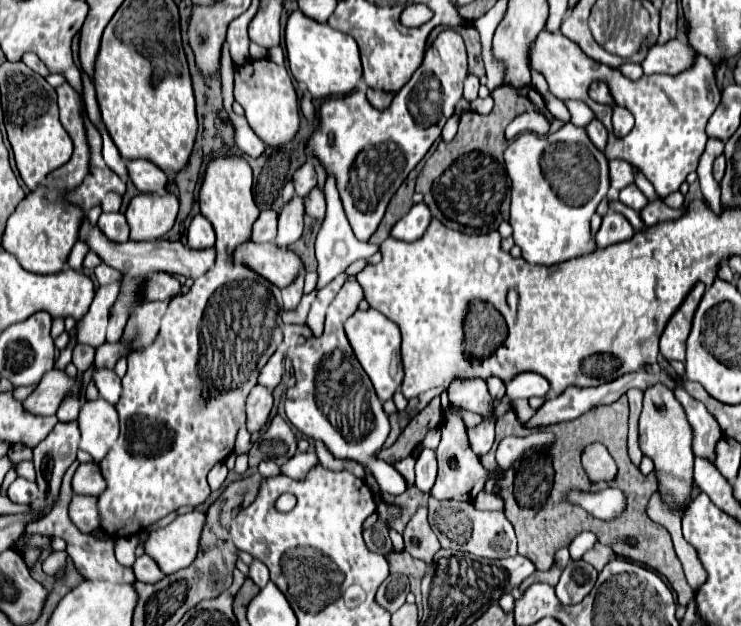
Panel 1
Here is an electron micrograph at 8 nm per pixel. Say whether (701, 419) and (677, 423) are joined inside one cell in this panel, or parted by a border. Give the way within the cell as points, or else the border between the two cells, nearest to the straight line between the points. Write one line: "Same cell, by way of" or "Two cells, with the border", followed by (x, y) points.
Two cells, with the border (673, 391), (674, 397), (676, 397), (676, 399), (682, 404), (686, 417), (688, 418), (690, 425), (693, 427), (693, 452), (695, 453), (695, 456)

